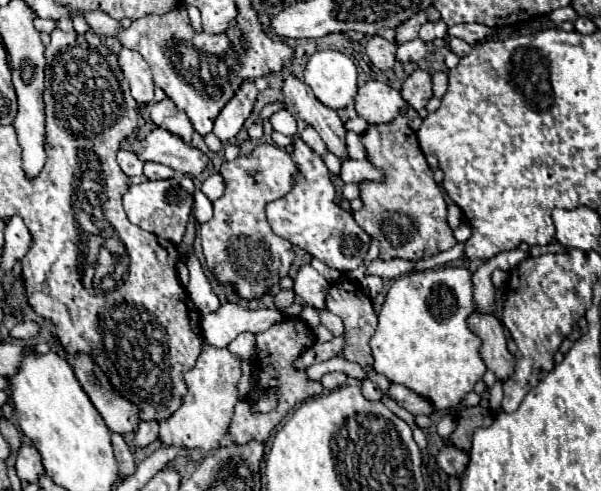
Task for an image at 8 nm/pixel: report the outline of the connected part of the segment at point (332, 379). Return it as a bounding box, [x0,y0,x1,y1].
[321,373,347,391]

